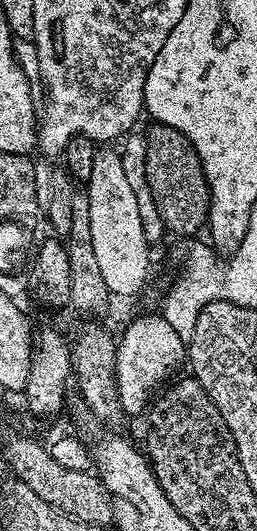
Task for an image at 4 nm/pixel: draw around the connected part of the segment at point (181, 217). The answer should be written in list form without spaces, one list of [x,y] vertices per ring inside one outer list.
[[[153,123],[150,128],[144,132],[147,141],[145,172],[155,209],[159,209],[159,217],[163,217],[166,232],[173,234],[174,231],[182,237],[196,236],[196,231],[200,227],[202,230],[209,221],[209,186],[199,153],[195,153],[191,141],[179,133],[179,129],[162,123]]]

